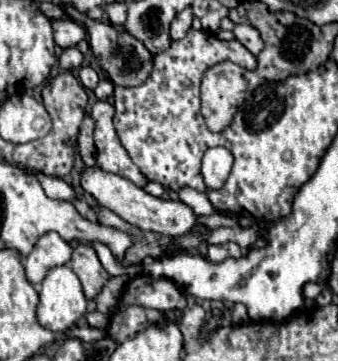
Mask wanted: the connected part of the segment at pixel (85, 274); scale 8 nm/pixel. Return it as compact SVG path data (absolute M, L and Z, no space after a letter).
M77 245L73 249L71 269L83 283L83 291L87 299L95 299L97 293L103 289L103 285L109 279L109 273L103 269L101 261L97 259L97 253L91 245Z

